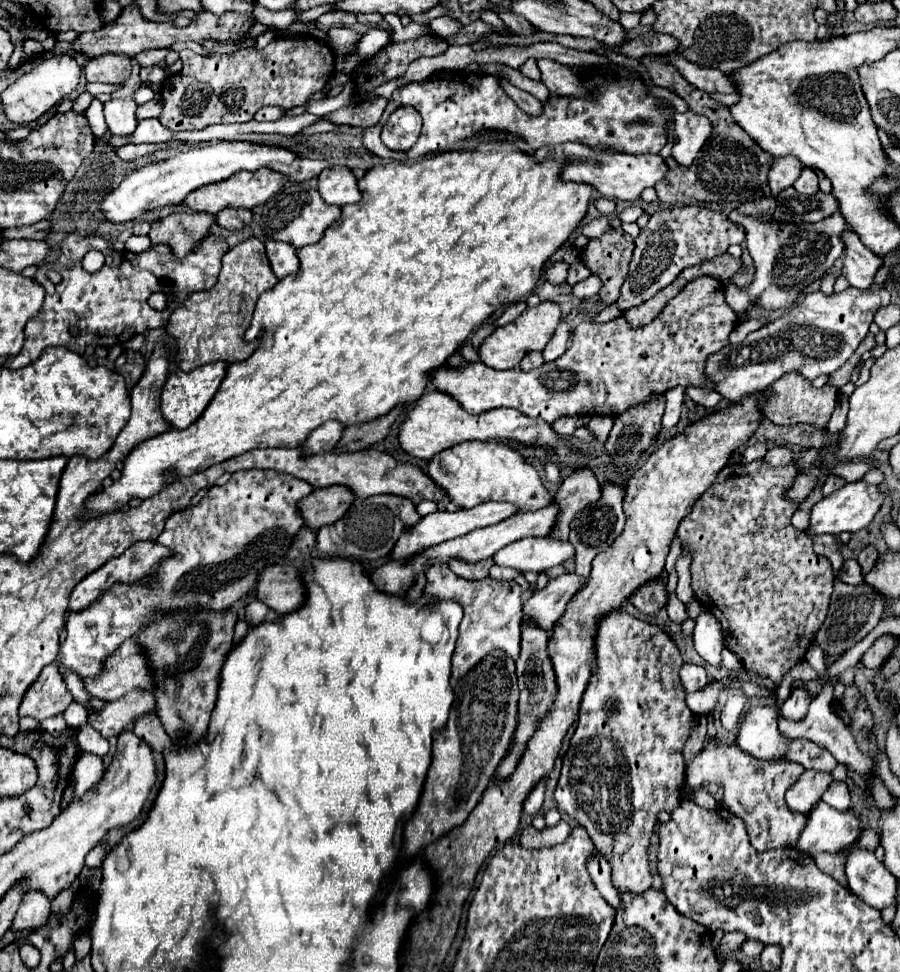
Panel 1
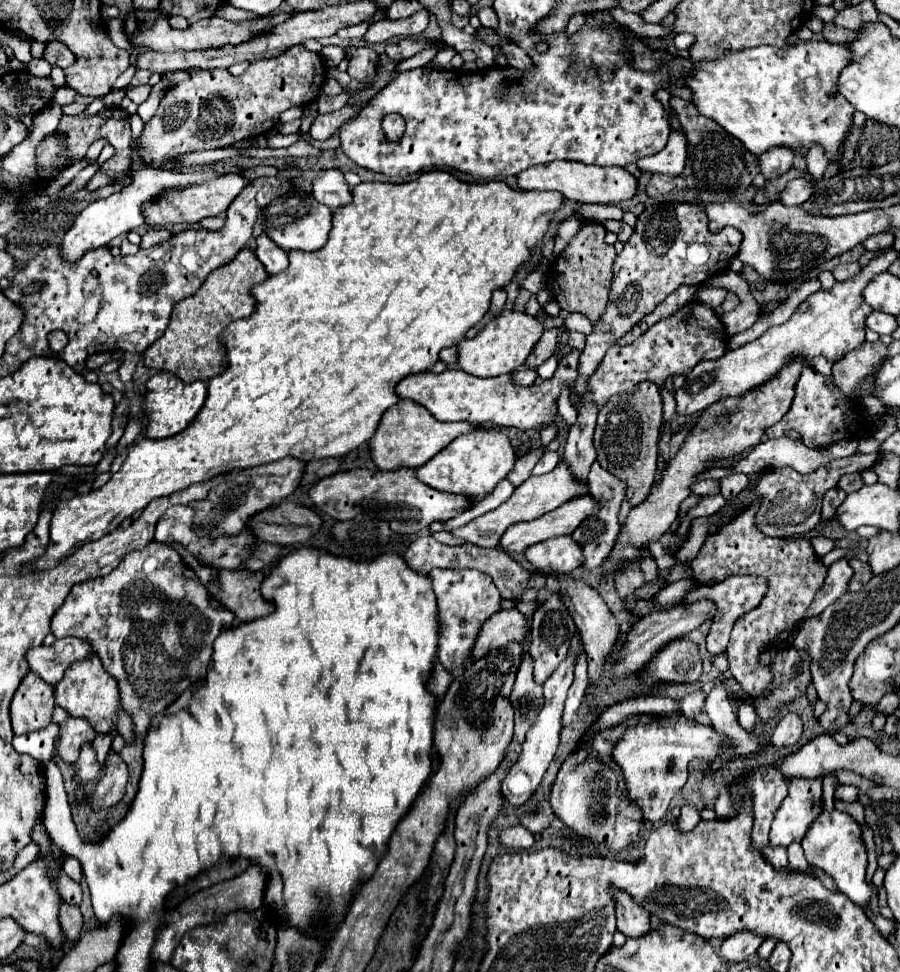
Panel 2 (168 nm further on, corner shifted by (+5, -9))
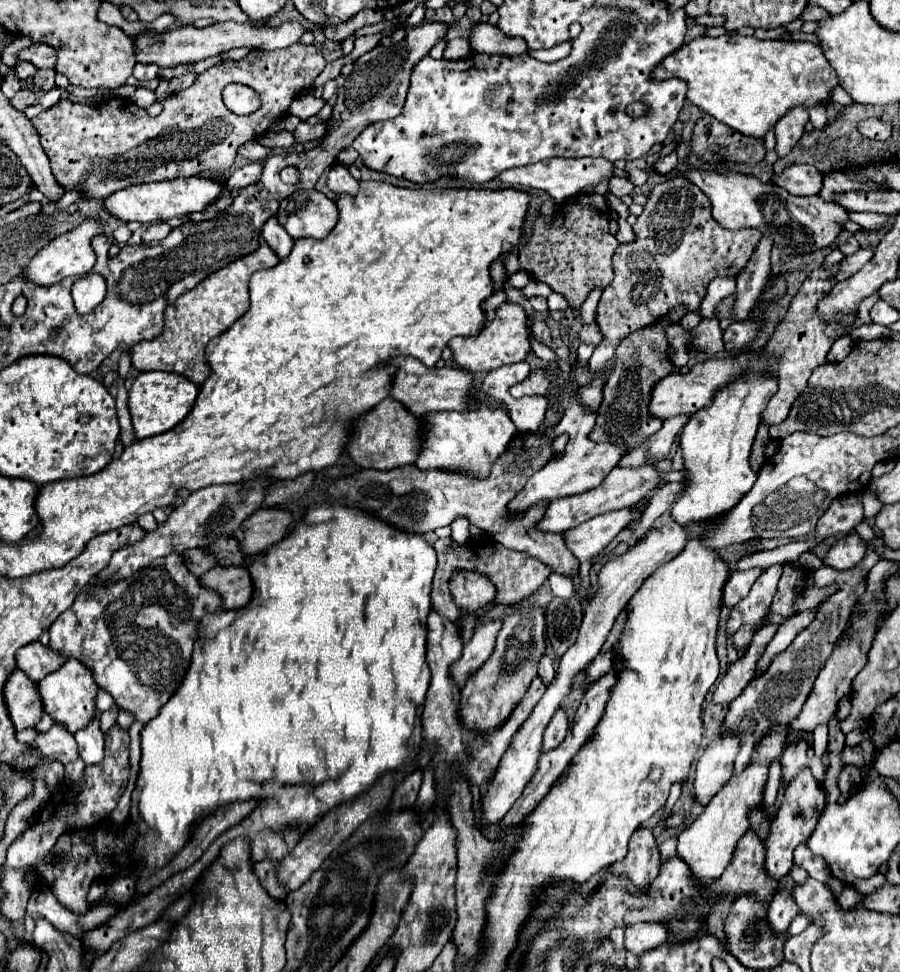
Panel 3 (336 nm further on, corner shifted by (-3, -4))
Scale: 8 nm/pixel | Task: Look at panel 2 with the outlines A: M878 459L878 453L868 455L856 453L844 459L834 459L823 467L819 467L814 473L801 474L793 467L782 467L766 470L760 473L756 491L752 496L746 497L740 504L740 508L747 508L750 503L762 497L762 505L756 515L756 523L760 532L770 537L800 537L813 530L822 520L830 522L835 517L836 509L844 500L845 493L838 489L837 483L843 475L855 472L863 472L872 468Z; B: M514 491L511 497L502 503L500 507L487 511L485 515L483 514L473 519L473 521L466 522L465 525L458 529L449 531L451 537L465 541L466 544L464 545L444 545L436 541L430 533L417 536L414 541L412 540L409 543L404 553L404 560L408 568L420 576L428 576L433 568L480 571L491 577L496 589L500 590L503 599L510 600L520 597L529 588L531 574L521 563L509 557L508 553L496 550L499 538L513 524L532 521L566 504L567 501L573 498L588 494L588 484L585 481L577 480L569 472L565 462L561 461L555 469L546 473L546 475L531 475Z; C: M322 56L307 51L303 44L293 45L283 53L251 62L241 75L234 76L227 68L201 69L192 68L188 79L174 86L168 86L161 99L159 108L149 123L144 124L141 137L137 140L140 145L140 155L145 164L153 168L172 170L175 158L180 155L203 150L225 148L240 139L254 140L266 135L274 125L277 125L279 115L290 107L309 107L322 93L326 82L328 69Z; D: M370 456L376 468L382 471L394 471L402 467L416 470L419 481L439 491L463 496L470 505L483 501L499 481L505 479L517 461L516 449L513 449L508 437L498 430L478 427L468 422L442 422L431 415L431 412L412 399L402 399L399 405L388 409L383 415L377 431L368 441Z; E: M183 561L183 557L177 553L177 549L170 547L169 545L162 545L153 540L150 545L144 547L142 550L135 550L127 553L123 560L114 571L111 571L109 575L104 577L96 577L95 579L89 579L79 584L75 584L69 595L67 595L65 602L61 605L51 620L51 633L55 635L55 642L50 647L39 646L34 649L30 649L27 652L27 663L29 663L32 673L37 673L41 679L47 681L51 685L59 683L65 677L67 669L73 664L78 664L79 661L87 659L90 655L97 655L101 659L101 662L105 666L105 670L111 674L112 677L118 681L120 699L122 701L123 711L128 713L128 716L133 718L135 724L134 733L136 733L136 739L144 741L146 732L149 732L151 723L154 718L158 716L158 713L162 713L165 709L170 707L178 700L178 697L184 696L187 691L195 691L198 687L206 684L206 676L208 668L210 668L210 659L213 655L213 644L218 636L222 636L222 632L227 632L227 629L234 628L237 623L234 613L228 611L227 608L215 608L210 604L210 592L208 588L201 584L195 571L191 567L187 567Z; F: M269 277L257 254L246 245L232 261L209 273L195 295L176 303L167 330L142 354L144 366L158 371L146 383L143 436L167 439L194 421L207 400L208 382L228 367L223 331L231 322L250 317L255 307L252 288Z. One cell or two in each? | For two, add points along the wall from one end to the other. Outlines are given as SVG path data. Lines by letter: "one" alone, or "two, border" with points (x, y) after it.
A: two, border (836, 487), (832, 486), (823, 494), (820, 512), (821, 519)
B: two, border (466, 544), (481, 547), (495, 548)
C: one
D: two, border (478, 427), (470, 433), (454, 438), (426, 463), (421, 464), (415, 469)
E: two, border (56, 639), (69, 635), (79, 636), (89, 643), (94, 653)
F: two, border (158, 372), (160, 370), (171, 372), (184, 382), (193, 382), (198, 379), (208, 381)

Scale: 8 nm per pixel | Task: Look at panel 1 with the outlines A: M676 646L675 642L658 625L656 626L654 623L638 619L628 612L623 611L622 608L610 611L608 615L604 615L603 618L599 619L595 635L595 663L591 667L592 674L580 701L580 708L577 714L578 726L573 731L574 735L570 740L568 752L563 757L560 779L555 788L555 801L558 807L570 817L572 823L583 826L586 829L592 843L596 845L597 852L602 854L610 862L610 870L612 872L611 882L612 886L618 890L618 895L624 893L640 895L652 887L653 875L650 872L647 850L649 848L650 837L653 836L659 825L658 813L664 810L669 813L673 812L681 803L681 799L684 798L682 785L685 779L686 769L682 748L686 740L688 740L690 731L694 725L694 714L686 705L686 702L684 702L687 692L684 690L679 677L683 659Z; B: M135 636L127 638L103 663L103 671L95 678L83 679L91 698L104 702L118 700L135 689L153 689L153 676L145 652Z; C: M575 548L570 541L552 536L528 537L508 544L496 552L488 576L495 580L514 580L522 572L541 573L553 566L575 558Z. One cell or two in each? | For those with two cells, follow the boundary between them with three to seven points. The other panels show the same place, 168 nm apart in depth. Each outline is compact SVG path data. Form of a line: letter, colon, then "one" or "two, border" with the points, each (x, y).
A: one
B: one
C: two, border (493, 563), (502, 566), (508, 565), (521, 572)

